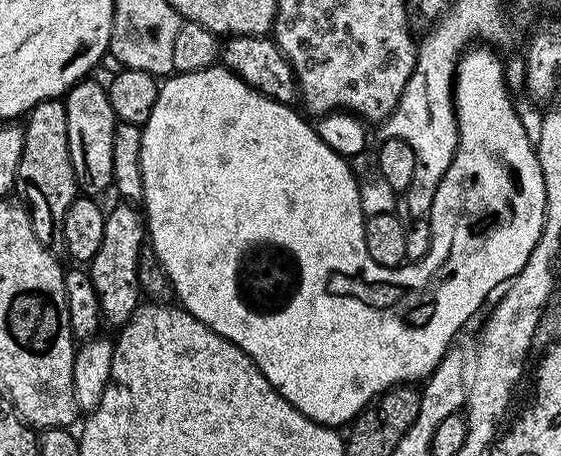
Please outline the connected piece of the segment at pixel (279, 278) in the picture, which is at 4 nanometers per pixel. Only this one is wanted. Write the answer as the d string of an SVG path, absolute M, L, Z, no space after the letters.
M477 45L466 50L457 61L457 74L452 80L451 105L457 110L457 134L453 149L453 160L443 173L435 196L435 230L431 237L431 249L423 258L406 262L400 267L384 267L371 261L367 253L367 241L363 241L363 229L367 216L359 205L358 176L354 175L350 160L329 148L318 135L318 128L304 114L296 115L288 103L277 103L266 95L248 87L238 75L226 71L224 66L214 65L195 73L173 73L158 86L155 109L141 129L143 149L143 214L147 220L147 239L157 254L162 269L166 271L173 287L173 294L180 306L203 325L231 341L271 381L271 385L299 413L314 419L325 427L344 428L352 424L364 407L368 407L378 395L398 385L409 385L418 379L424 381L433 374L441 358L454 346L453 338L465 327L465 322L485 303L485 298L497 286L508 284L527 265L531 253L541 236L545 224L545 182L541 162L537 160L535 143L525 132L525 123L513 108L513 99L505 88L505 67L496 55L496 50Z

